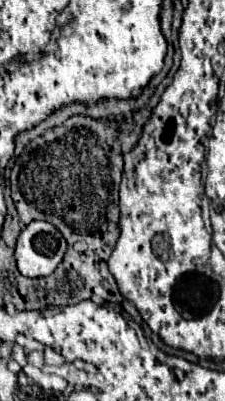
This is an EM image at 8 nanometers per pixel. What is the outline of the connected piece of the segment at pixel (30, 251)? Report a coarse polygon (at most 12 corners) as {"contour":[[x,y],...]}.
{"contour":[[31,221],[17,239],[17,269],[47,277],[61,263],[63,235]]}

